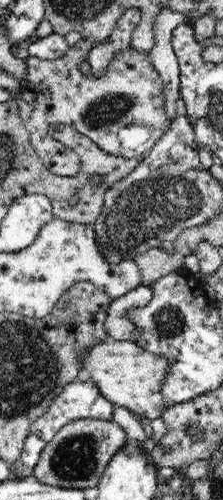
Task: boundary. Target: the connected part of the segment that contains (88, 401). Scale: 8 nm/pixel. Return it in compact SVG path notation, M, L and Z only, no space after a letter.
M80 377L74 382L67 383L44 415L31 423L31 434L48 443L61 427L77 419L112 420L114 408L115 406L100 394L92 380Z

